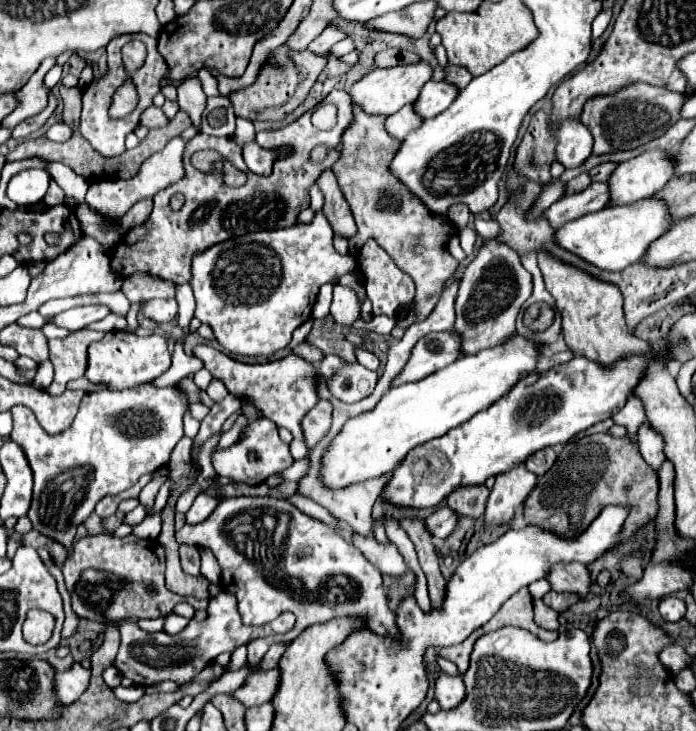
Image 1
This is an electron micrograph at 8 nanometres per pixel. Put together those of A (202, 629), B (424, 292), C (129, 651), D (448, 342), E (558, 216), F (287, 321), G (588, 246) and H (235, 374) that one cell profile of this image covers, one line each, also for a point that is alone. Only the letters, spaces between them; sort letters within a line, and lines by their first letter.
A C
B
D
E
F
G
H

